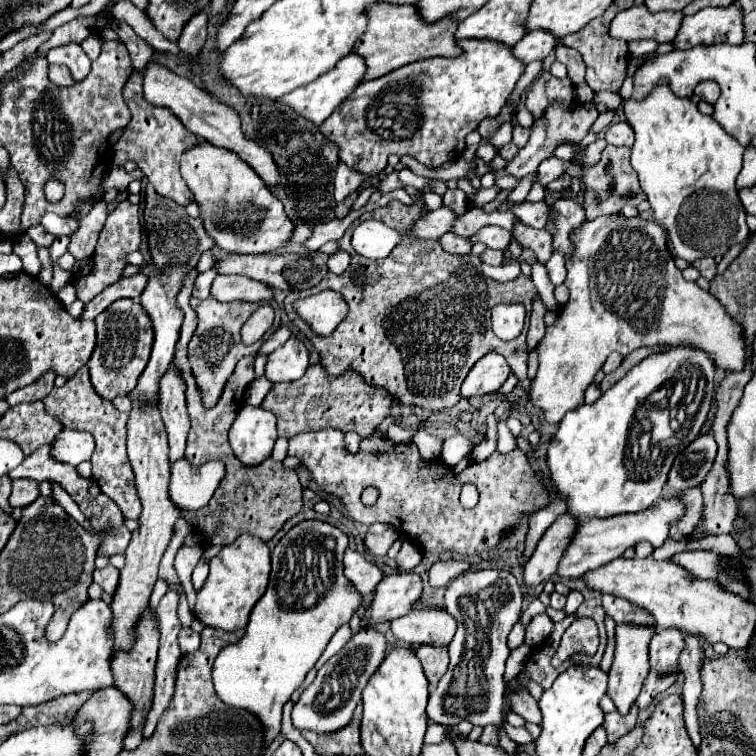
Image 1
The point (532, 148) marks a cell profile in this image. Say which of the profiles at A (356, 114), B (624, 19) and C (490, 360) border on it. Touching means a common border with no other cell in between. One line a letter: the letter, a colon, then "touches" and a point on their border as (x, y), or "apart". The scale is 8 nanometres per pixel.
A: apart
B: apart
C: apart

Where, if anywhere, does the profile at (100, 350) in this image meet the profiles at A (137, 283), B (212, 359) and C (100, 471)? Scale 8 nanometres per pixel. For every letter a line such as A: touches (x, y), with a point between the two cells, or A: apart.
A: touches (116, 300)
B: apart
C: touches (93, 385)

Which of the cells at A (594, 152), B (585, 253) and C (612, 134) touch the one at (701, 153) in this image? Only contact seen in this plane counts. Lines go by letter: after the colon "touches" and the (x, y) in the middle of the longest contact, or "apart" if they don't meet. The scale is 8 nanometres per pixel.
A: apart
B: touches (664, 229)
C: touches (632, 131)

